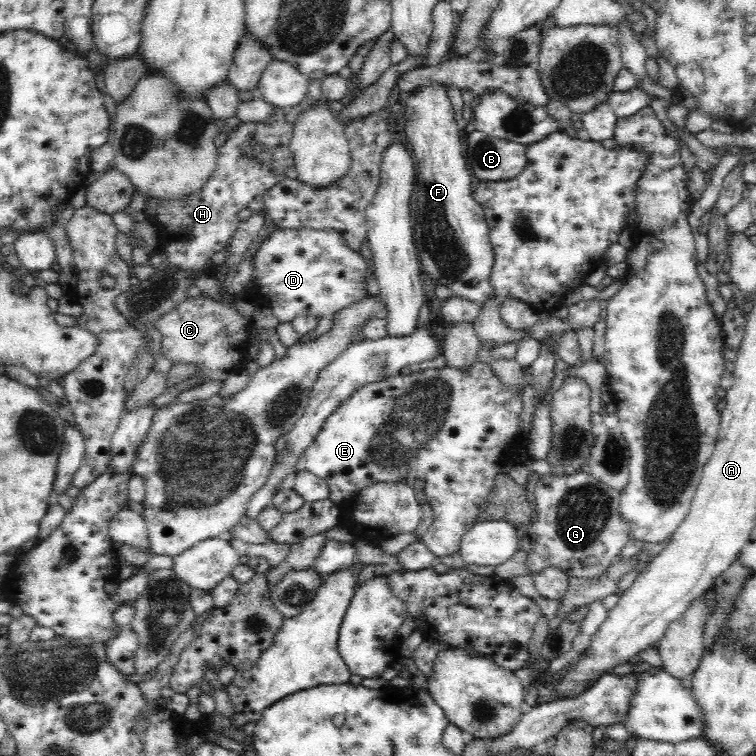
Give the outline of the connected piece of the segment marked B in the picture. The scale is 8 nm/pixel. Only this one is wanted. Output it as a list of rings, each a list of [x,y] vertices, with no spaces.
[[[474,130],[470,133],[463,133],[466,137],[465,162],[475,181],[503,181],[518,176],[519,172],[526,166],[527,148],[522,144],[510,142],[504,138],[489,136],[487,132]]]

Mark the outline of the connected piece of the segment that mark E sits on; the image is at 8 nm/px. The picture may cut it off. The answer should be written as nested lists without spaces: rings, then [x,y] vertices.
[[[478,357],[472,362],[471,367],[464,370],[446,366],[443,368],[420,369],[405,375],[398,372],[398,374],[388,376],[384,380],[363,384],[360,388],[354,389],[341,403],[338,403],[337,407],[326,417],[318,434],[311,440],[308,448],[302,453],[300,460],[298,460],[298,466],[300,469],[306,469],[318,476],[322,481],[325,481],[326,485],[328,485],[328,491],[330,491],[328,499],[339,505],[350,498],[352,494],[359,492],[362,488],[369,488],[374,484],[424,481],[425,488],[423,491],[434,518],[432,525],[421,540],[429,547],[431,552],[436,554],[436,557],[451,555],[461,550],[462,538],[479,522],[479,517],[486,512],[491,503],[491,495],[499,475],[496,464],[506,461],[512,461],[514,464],[517,462],[524,463],[524,460],[528,458],[528,452],[526,452],[528,437],[520,436],[520,422],[522,422],[520,416],[522,416],[522,412],[524,412],[524,404],[522,403],[521,392],[502,383],[489,367],[489,363],[485,363]]]

